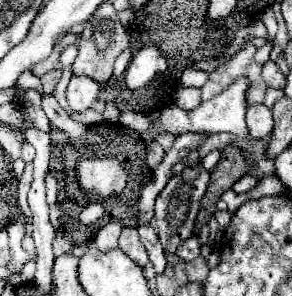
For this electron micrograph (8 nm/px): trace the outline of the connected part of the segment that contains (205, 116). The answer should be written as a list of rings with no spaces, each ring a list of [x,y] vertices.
[[[237,78],[231,86],[227,86],[221,94],[217,94],[215,98],[207,100],[207,102],[201,102],[199,108],[191,110],[191,112],[185,112],[183,108],[179,106],[173,106],[173,108],[165,108],[161,118],[157,122],[153,122],[153,134],[147,134],[143,136],[147,142],[153,142],[157,136],[161,134],[169,134],[169,136],[179,136],[179,134],[185,134],[185,132],[229,132],[229,134],[235,134],[239,138],[249,138],[249,128],[247,128],[247,122],[245,122],[245,112],[247,112],[247,90],[249,90],[251,82],[249,78]]]

